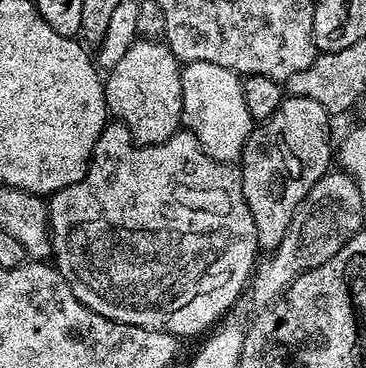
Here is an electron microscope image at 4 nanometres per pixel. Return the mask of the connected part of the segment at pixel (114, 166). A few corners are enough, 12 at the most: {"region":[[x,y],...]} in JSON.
{"region":[[107,122],[49,196],[88,309],[207,332],[260,255],[241,170]]}

